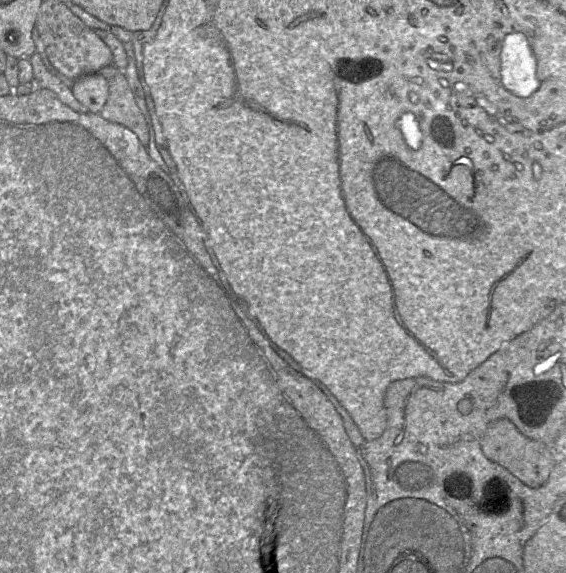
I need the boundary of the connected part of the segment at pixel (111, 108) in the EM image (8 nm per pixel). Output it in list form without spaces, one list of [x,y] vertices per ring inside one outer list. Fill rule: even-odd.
[[[119,71],[108,83],[109,96],[98,114],[130,129],[146,147],[149,142],[149,128],[123,71]]]

